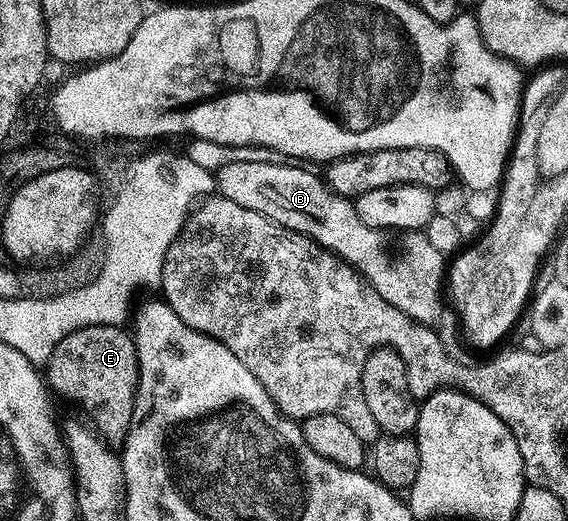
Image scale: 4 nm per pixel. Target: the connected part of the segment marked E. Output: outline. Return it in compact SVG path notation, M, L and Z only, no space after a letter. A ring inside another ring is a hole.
M88 326L63 336L63 340L55 344L49 361L44 363L43 374L54 395L63 394L90 412L97 431L110 447L125 445L137 395L137 353L128 329Z

